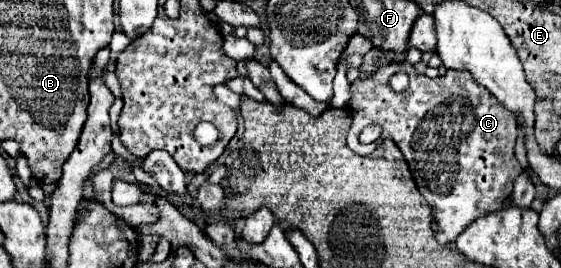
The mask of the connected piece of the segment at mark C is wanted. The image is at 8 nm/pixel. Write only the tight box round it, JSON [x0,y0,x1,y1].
[346,61,522,247]

